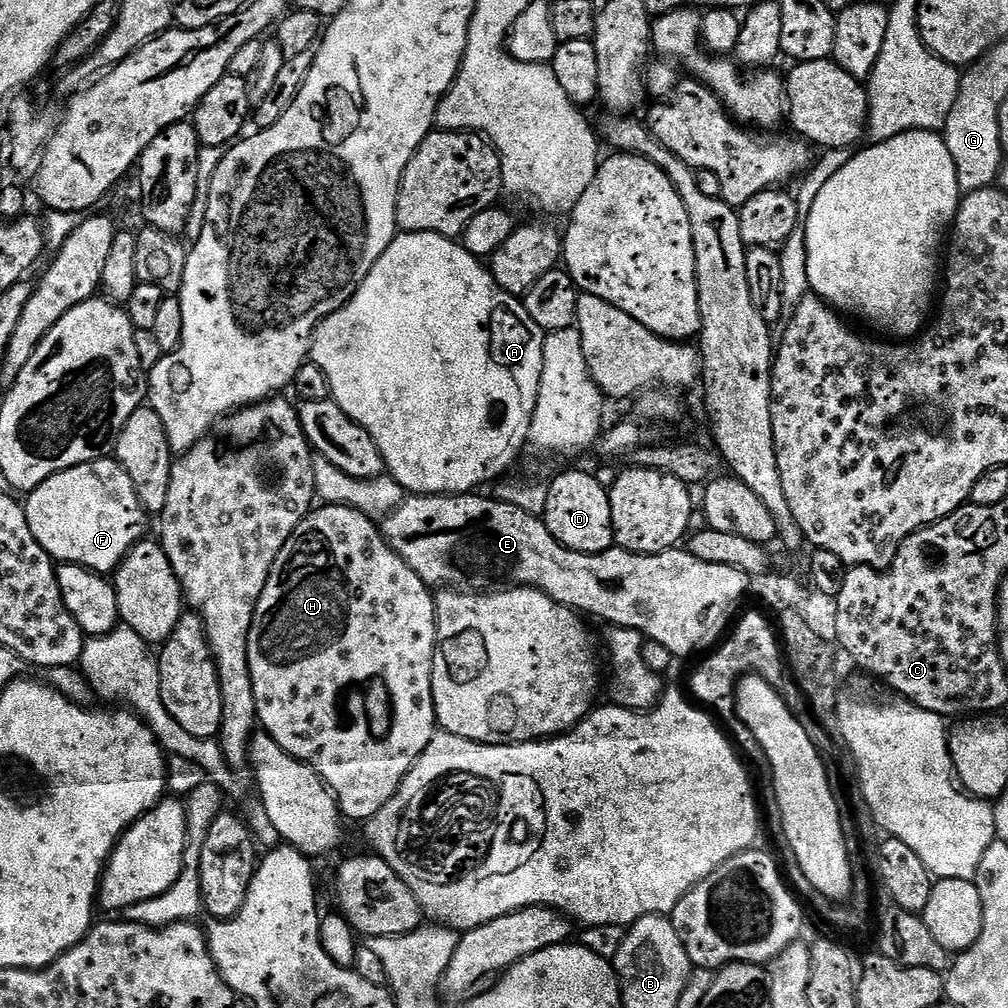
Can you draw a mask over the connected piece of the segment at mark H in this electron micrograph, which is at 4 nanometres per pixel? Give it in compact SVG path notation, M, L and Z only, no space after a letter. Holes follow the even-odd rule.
M324 504L301 520L300 525L290 534L286 546L278 554L270 574L266 578L266 586L262 590L262 598L256 603L256 613L248 631L248 661L250 662L250 678L254 682L254 702L256 703L256 719L259 727L282 746L282 750L289 752L294 759L303 760L317 772L324 783L332 790L341 813L352 820L367 822L382 810L390 798L398 790L398 786L406 778L406 774L416 764L416 759L430 746L438 731L436 722L436 707L432 698L432 663L436 649L436 598L433 589L406 566L406 562L384 540L383 531L378 527L377 521L353 508L338 506L337 504ZM380 676L386 678L386 686L394 692L396 700L396 726L394 734L376 734L372 720L366 690L378 690Z

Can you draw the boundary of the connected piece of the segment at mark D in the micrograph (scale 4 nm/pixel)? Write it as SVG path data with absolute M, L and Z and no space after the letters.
M564 472L548 484L549 497L542 519L550 534L564 548L593 556L613 547L612 515L608 489L598 486L595 475L589 472Z

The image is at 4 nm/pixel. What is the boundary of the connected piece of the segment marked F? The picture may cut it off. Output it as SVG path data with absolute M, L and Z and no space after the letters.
M112 458L91 460L54 474L27 493L24 513L34 538L53 561L77 564L101 574L115 573L120 563L128 557L129 550L145 539L144 527L149 520L134 490L134 482L130 482L130 474L126 474L126 470L122 470L122 466Z

